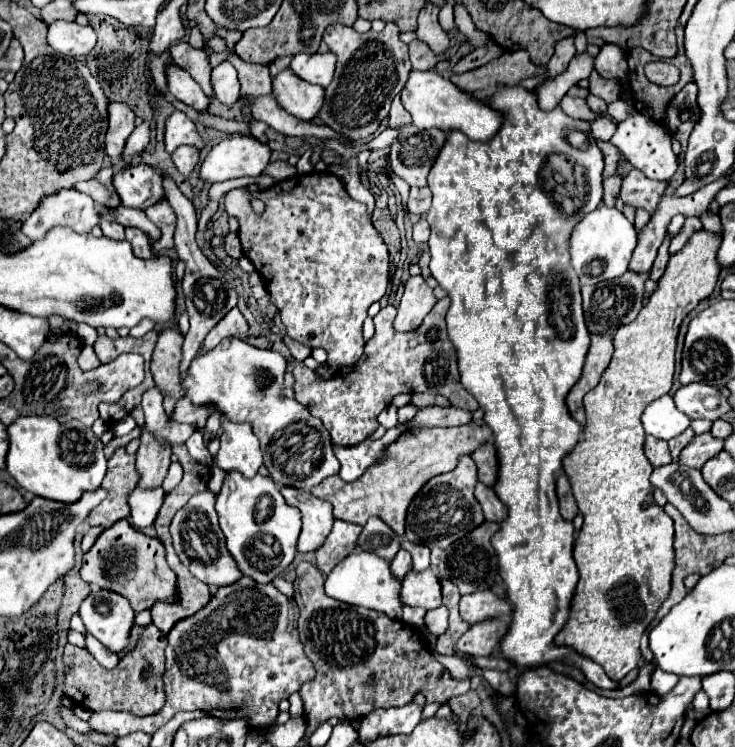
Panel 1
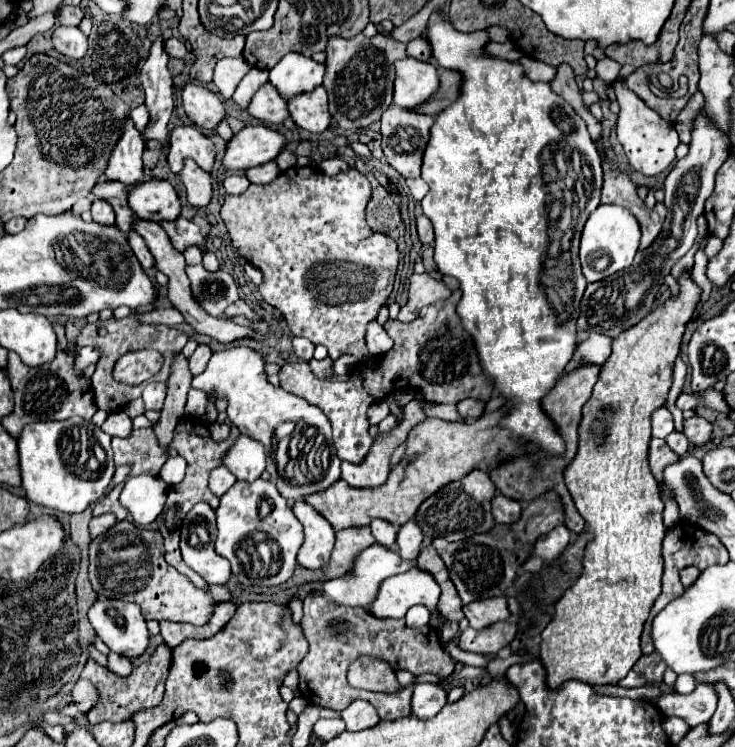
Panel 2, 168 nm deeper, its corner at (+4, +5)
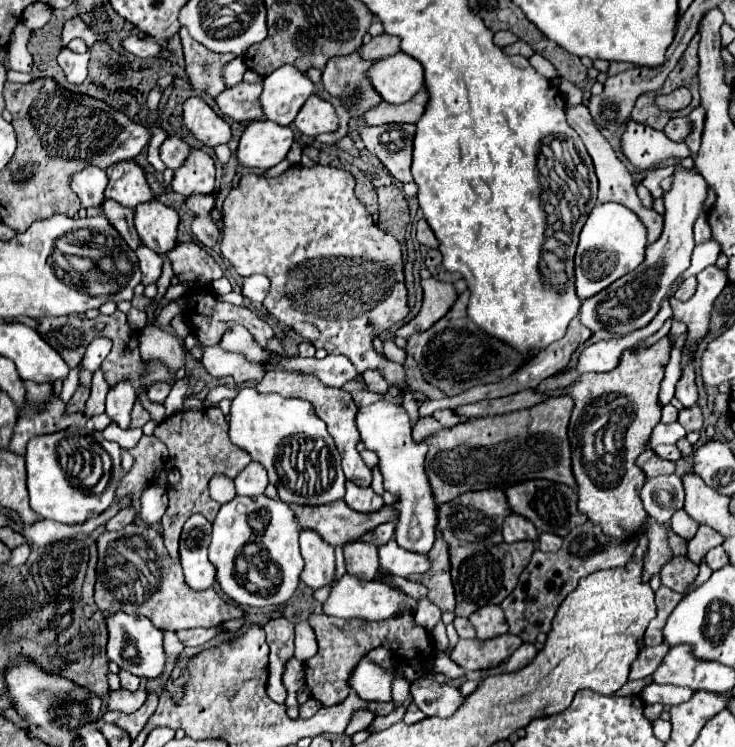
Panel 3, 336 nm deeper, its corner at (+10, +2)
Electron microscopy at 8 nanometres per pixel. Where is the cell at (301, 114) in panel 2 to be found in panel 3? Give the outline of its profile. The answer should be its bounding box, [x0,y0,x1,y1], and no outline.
[292,94,338,136]

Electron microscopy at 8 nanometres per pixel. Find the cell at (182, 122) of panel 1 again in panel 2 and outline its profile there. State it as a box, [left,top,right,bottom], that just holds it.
[168,127,216,175]

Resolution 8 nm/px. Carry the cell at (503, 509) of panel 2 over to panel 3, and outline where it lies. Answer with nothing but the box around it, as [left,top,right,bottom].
[502,512,538,542]

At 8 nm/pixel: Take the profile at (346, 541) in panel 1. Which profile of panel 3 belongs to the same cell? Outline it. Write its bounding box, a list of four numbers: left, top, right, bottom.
[344,540,378,580]

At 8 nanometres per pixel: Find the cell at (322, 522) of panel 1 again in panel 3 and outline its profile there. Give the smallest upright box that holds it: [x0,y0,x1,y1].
[300,528,334,590]

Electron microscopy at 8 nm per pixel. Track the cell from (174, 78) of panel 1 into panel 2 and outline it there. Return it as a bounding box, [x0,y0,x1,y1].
[182,85,226,129]

